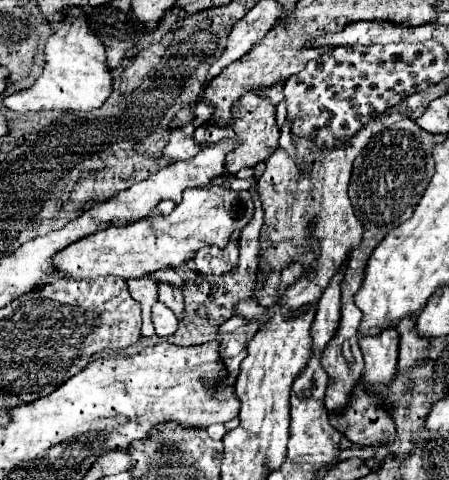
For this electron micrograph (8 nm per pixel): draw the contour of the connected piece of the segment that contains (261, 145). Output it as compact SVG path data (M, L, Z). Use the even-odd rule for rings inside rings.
M246 92L232 109L232 120L226 126L218 126L212 122L206 122L196 128L194 134L196 140L202 144L212 144L222 138L238 138L242 144L230 152L230 158L226 158L226 176L236 176L238 170L242 168L254 168L260 162L266 162L270 154L278 148L278 138L280 138L280 128L276 124L276 106L270 102L268 96L262 96L262 92Z

